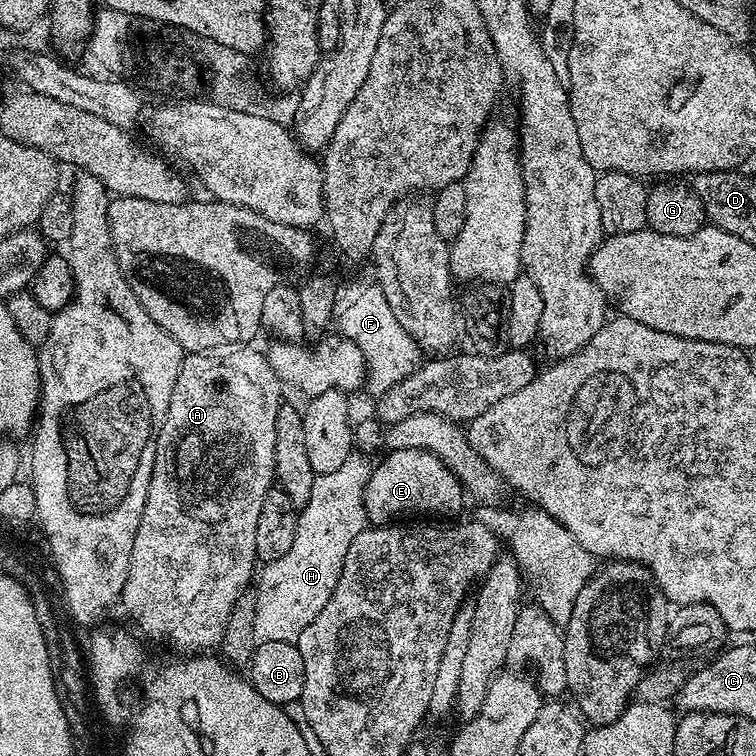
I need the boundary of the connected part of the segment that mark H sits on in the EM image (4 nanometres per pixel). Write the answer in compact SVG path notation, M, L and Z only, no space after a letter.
M353 454L338 466L338 470L330 470L330 474L317 476L314 490L310 490L310 498L299 509L294 530L294 542L290 550L277 561L265 563L259 569L258 579L254 584L257 596L257 610L255 611L254 634L259 643L266 642L295 642L318 618L318 610L330 602L330 594L334 594L334 586L338 586L338 578L342 574L342 566L346 562L346 550L350 550L350 542L358 534L362 534L368 524L368 515L364 509L364 491L366 482L370 478L374 467L373 461L367 455Z

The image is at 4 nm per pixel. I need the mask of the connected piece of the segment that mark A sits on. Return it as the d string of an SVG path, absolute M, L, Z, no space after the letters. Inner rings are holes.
M225 346L211 348L208 352L189 352L180 363L178 378L174 382L174 394L170 394L170 406L166 410L164 425L156 443L156 457L150 474L146 502L142 518L138 522L138 534L134 534L134 550L130 554L128 577L120 591L119 603L124 604L125 614L136 623L135 631L141 637L149 636L152 640L165 640L166 643L173 644L180 654L204 654L219 645L234 602L238 600L239 595L249 589L258 568L255 531L258 530L258 514L262 509L263 499L274 488L276 479L274 434L278 410L282 403L282 385L274 370L268 365L267 355L263 351L255 352L254 349L252 346Z

